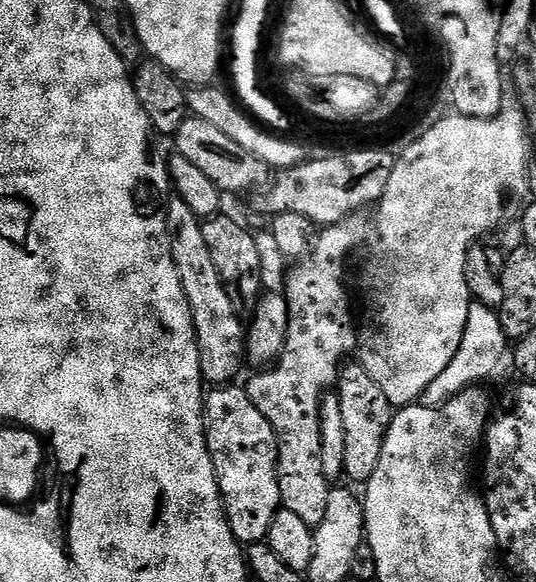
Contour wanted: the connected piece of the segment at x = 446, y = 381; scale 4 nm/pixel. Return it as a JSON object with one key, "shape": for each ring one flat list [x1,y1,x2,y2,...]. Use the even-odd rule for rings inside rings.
{"shape":[[472,302,469,321,465,321,465,337,461,337,461,349,449,361,448,367,435,378,423,393,422,402,428,407,443,407,453,397,457,397,467,387,482,384,503,363,503,354,509,351,509,340,501,329,499,312,496,308]]}

